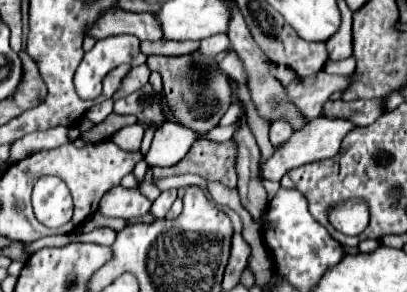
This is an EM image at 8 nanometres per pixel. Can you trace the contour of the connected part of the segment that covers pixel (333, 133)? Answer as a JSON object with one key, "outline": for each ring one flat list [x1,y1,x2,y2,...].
{"outline":[[317,117,317,119,311,119,305,129,299,129,291,135,289,141,281,143,279,147,275,147,273,155,261,163,261,177,263,179,271,179,271,181,281,181,281,177,293,169,293,167,301,167,305,163,313,163,313,161,321,161,321,159,329,159,329,157,335,157,339,147,341,147,341,141,343,137,355,129,353,123,349,121,343,121,343,119,327,119,327,117]]}

